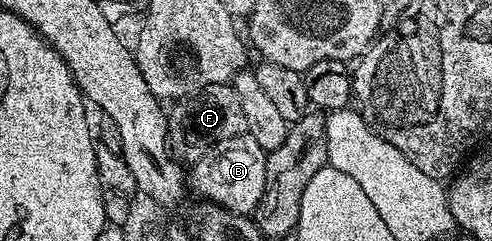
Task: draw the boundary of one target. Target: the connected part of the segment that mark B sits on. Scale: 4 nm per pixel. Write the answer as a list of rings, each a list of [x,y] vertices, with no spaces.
[[[249,134],[233,136],[210,149],[199,160],[193,161],[194,173],[189,173],[189,183],[193,191],[195,188],[202,195],[203,201],[221,205],[230,212],[253,213],[264,194],[266,154],[260,142],[256,142],[256,138]]]

